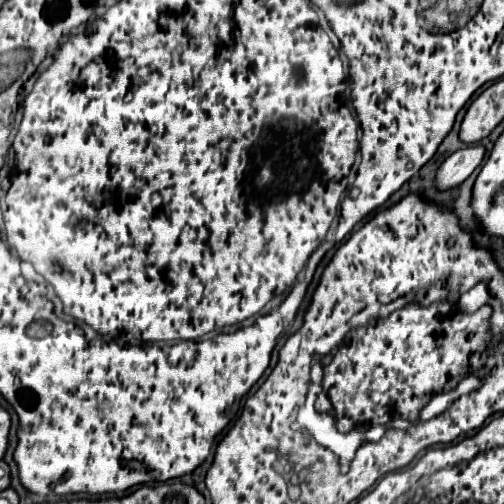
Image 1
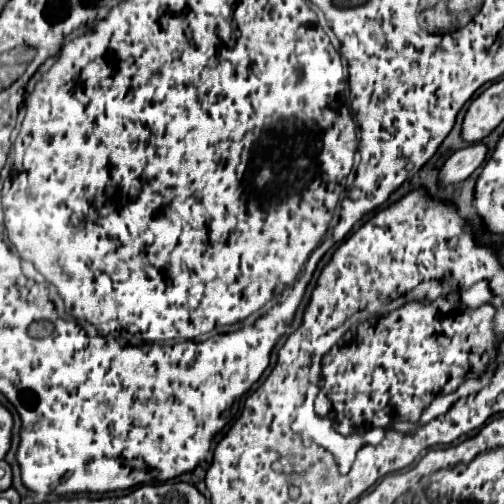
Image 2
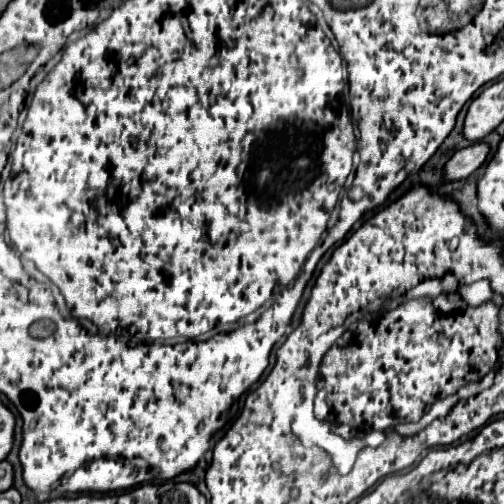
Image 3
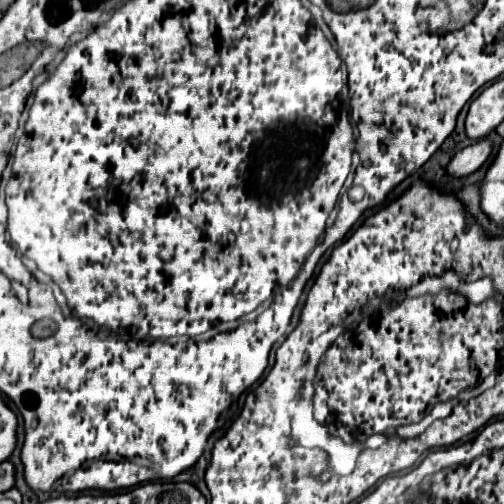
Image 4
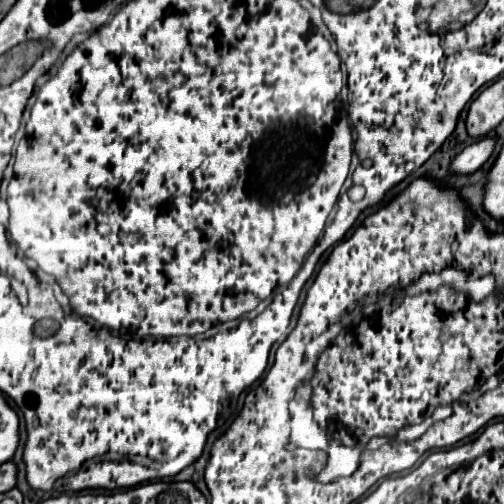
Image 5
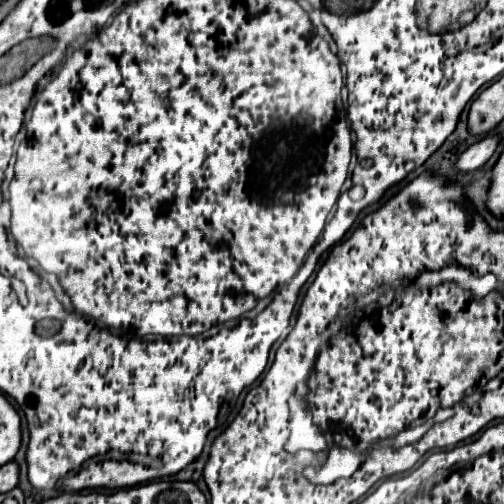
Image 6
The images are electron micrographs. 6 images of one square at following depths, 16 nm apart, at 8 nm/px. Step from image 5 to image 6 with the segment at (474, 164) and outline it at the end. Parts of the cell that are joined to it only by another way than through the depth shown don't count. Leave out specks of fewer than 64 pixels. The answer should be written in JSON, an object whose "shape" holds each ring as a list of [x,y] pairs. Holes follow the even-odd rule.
{"shape":[[[486,136],[482,140],[478,140],[476,144],[468,146],[454,162],[454,168],[458,172],[472,172],[476,168],[480,168],[496,150],[498,144],[498,136]]]}

